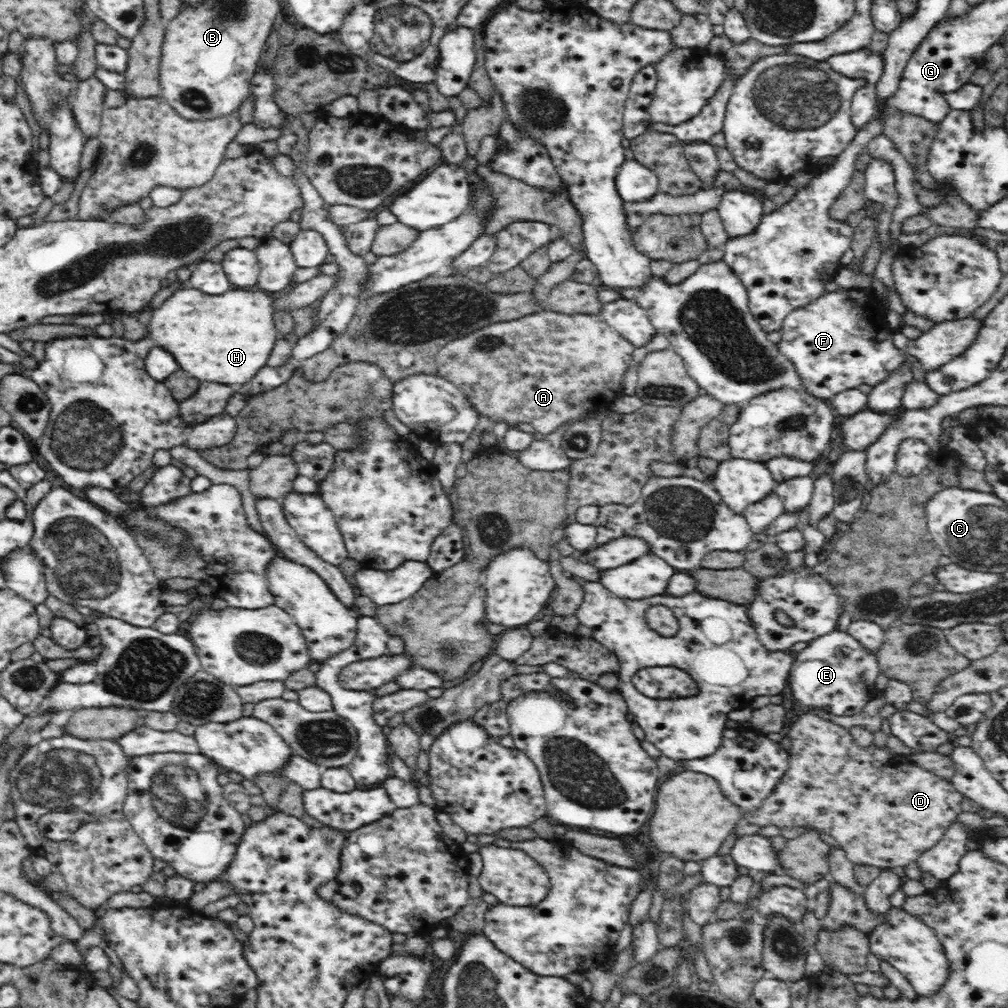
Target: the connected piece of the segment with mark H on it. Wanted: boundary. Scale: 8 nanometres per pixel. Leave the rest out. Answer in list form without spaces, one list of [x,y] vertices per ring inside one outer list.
[[[319,274],[302,283],[294,283],[288,292],[280,292],[278,296],[268,294],[268,291],[248,291],[240,288],[230,288],[220,296],[210,296],[201,290],[190,286],[172,292],[170,298],[165,300],[160,308],[154,309],[152,320],[148,325],[149,338],[156,347],[162,346],[164,350],[172,352],[190,376],[198,380],[212,380],[218,384],[246,384],[262,368],[272,352],[273,346],[280,337],[274,324],[274,314],[277,311],[291,312],[304,304],[317,304],[320,299],[335,285],[337,274]]]

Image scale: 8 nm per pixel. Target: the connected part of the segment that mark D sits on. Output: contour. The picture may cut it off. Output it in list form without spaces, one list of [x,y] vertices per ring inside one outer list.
[[[803,714],[788,726],[786,735],[791,739],[788,770],[780,778],[777,788],[766,797],[756,810],[747,811],[744,823],[763,826],[811,826],[833,836],[844,849],[849,863],[869,864],[880,869],[906,867],[917,862],[923,852],[943,839],[947,828],[964,816],[964,794],[948,777],[936,776],[930,769],[920,768],[907,756],[873,745],[863,746],[852,738],[843,725],[824,720],[816,714]]]

